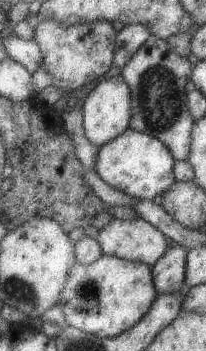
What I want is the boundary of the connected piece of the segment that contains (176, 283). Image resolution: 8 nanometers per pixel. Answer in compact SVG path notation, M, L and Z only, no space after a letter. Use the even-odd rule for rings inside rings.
M170 243L167 251L150 267L157 294L179 292L185 279L184 247Z

